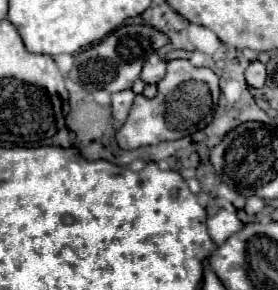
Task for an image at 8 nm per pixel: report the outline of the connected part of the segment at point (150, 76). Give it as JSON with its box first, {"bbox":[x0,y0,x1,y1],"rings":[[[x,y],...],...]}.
{"bbox":[142,55,166,83],"rings":[[[150,55],[142,69],[142,81],[144,83],[158,83],[166,75],[166,61],[162,61],[158,55]]]}

